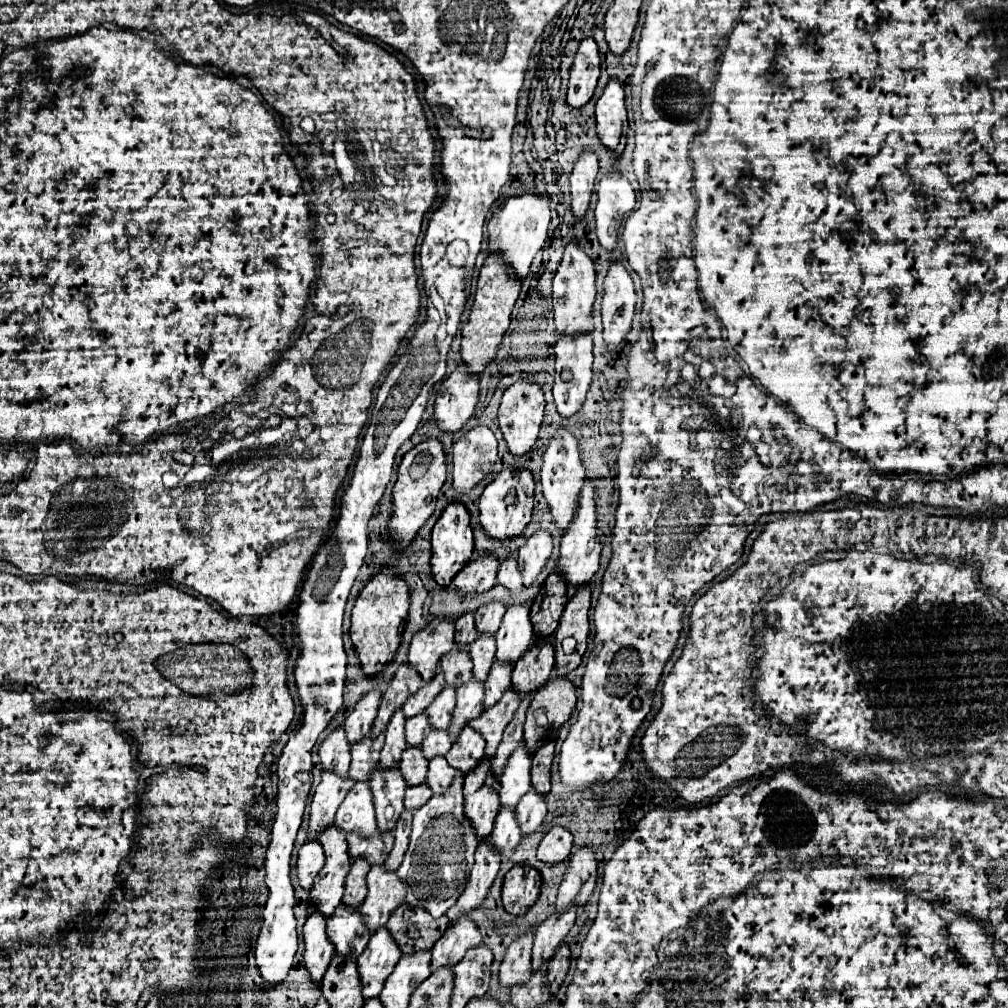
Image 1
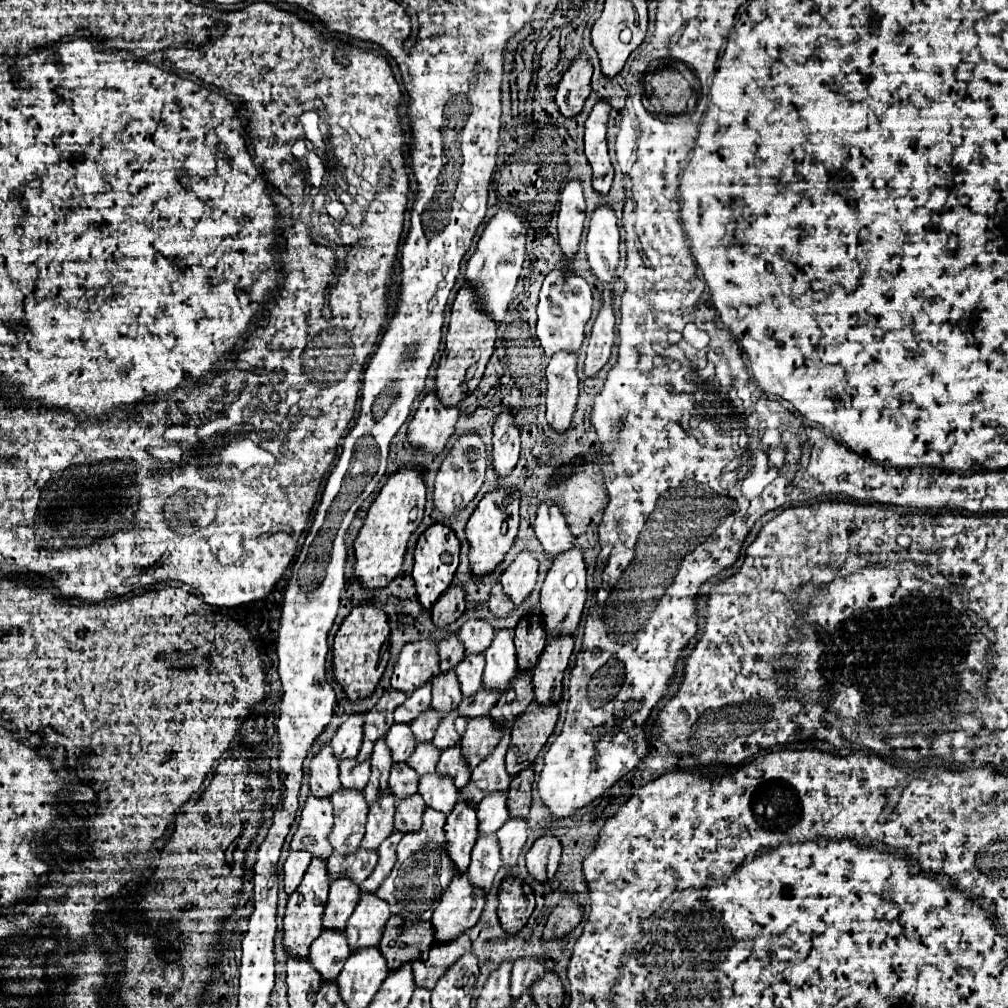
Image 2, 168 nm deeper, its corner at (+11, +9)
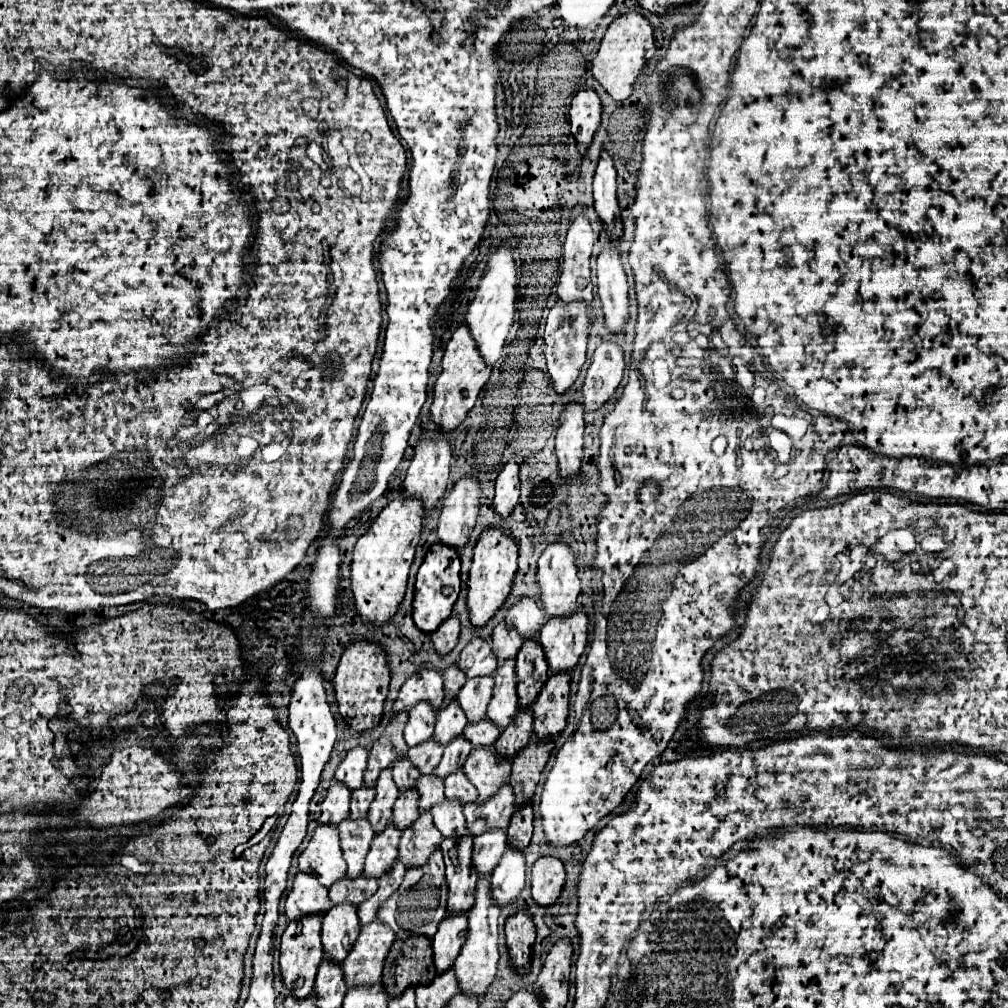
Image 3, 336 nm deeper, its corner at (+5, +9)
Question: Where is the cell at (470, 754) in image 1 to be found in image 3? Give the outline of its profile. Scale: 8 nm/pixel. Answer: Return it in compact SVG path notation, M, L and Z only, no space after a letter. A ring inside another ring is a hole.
M457 770L457 772L449 774L449 776L445 776L445 796L449 800L457 798L457 800L461 800L465 804L465 802L475 802L477 800L477 790L469 782L469 778L465 778L465 772Z

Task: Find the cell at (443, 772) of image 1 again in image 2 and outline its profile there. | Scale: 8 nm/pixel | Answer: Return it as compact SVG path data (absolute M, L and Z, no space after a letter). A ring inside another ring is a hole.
M425 774L419 780L419 794L429 808L441 810L443 814L449 814L457 802L455 784L451 782L451 778L439 774Z

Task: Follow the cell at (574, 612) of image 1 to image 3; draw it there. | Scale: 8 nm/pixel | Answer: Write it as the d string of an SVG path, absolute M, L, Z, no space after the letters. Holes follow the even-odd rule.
M563 670L561 674L549 674L537 700L533 702L537 738L553 738L565 728L569 714L569 680L569 670Z

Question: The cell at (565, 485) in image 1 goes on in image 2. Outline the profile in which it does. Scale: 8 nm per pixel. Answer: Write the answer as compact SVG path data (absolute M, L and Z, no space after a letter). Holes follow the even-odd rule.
M541 504L539 514L535 520L535 536L543 546L543 552L549 560L557 558L559 554L571 550L573 536L569 526L555 504Z

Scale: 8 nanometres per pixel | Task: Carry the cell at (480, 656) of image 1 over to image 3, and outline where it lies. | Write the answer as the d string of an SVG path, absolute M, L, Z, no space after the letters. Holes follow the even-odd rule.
M491 676L467 678L465 686L457 694L457 700L459 700L459 706L465 710L469 722L477 722L485 716L491 694L493 694L493 678Z

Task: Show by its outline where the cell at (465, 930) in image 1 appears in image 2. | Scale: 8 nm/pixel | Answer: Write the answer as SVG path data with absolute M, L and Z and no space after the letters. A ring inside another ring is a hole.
M461 934L457 940L449 944L435 944L425 962L413 962L413 978L415 986L427 986L427 990L435 988L435 982L455 964L465 952L471 950L471 940L467 934Z

